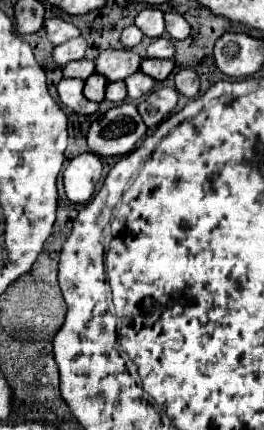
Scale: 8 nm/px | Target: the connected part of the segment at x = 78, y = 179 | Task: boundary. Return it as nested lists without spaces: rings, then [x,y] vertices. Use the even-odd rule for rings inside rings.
[[[85,152],[85,154],[75,156],[63,172],[67,198],[75,204],[89,202],[89,198],[95,192],[95,184],[101,178],[101,172],[103,172],[103,164],[97,154]]]

